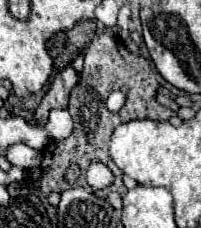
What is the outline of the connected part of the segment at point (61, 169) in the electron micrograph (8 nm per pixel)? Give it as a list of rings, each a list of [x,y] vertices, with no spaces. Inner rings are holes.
[[[103,33],[103,35],[97,35],[89,47],[85,49],[85,65],[83,65],[83,71],[79,75],[79,83],[75,85],[75,89],[71,91],[71,97],[69,97],[69,113],[75,121],[75,129],[73,133],[55,143],[53,145],[53,153],[47,157],[47,151],[45,151],[45,159],[43,159],[43,175],[39,179],[41,183],[41,191],[45,195],[49,195],[51,191],[57,191],[57,193],[63,193],[65,189],[69,189],[71,185],[65,181],[65,171],[71,163],[77,163],[81,173],[79,173],[79,179],[73,183],[73,185],[81,185],[85,187],[87,191],[91,193],[97,193],[97,197],[101,199],[107,199],[107,195],[111,191],[119,191],[121,195],[127,191],[123,187],[123,173],[121,169],[111,161],[109,153],[107,153],[107,147],[109,147],[109,137],[113,133],[113,129],[121,123],[127,123],[127,121],[133,121],[133,119],[157,119],[157,121],[167,121],[171,115],[175,115],[175,111],[159,105],[155,101],[155,93],[157,93],[157,79],[147,63],[147,59],[143,57],[135,57],[133,53],[129,53],[125,49],[123,43],[119,43],[119,55],[117,55],[117,39],[109,33]],[[111,91],[123,91],[125,97],[127,97],[127,103],[125,107],[119,111],[119,113],[111,113],[107,107],[105,107],[105,99]],[[91,161],[101,161],[105,165],[109,165],[109,169],[113,171],[115,175],[115,181],[111,187],[103,189],[103,191],[93,191],[87,181],[85,181],[85,171],[89,167]]]

